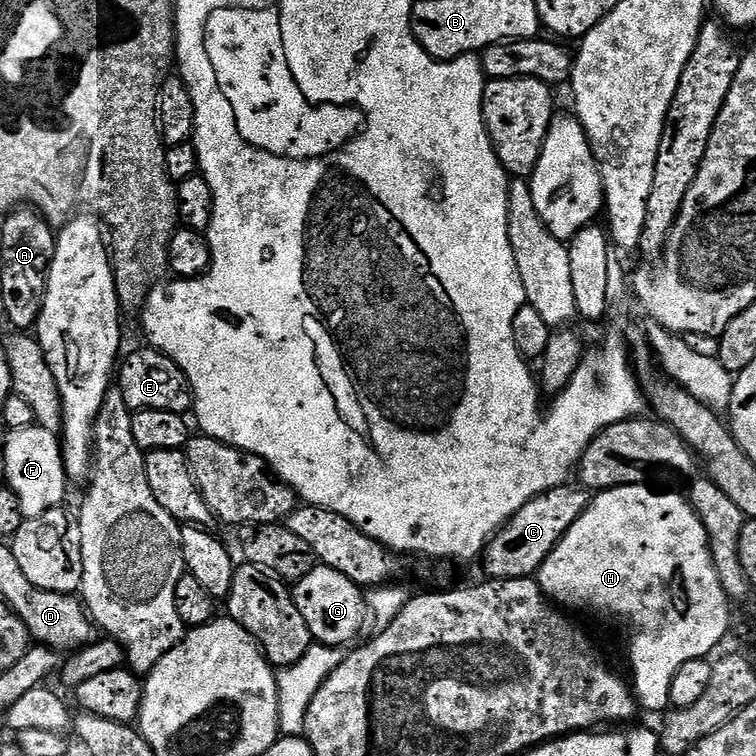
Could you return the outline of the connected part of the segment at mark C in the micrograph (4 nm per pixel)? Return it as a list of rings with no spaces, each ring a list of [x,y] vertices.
[[[583,487],[551,488],[548,492],[535,496],[518,514],[508,519],[507,524],[488,541],[482,553],[484,568],[493,580],[523,580],[537,575],[546,558],[558,546],[568,528],[578,522],[578,518],[588,508],[590,496]]]

